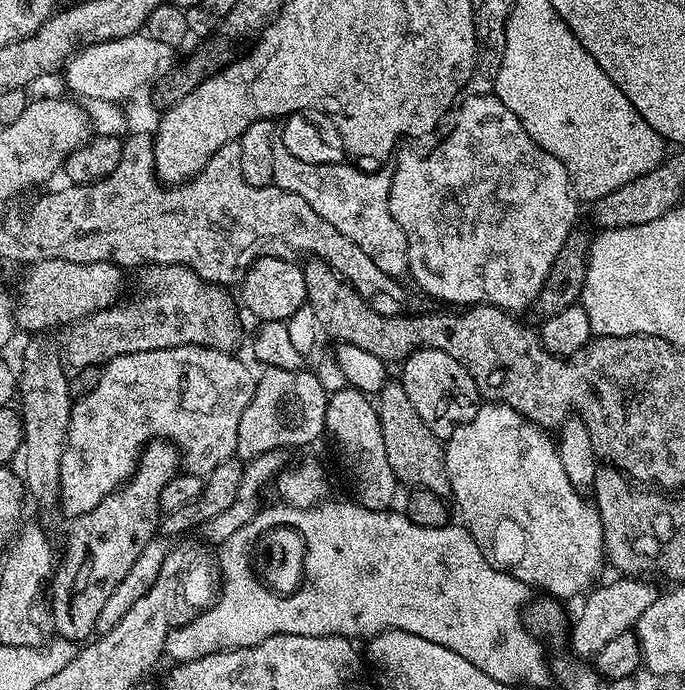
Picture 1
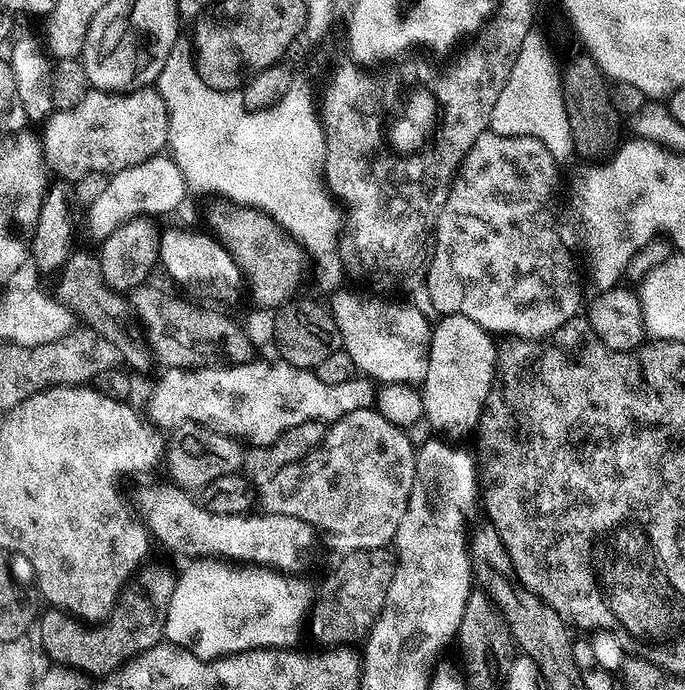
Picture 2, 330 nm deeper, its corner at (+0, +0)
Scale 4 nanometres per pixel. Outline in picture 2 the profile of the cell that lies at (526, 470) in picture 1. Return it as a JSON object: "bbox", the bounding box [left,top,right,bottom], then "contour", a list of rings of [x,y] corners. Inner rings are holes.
{"bbox":[422,316,498,438],"contour":[[[445,316],[435,325],[432,334],[432,346],[428,359],[428,377],[422,385],[424,398],[424,420],[433,428],[433,433],[444,438],[460,436],[463,432],[475,433],[480,416],[484,413],[484,399],[492,393],[492,389],[498,380],[496,367],[497,341],[493,333],[487,332],[478,322],[465,316]]]}

